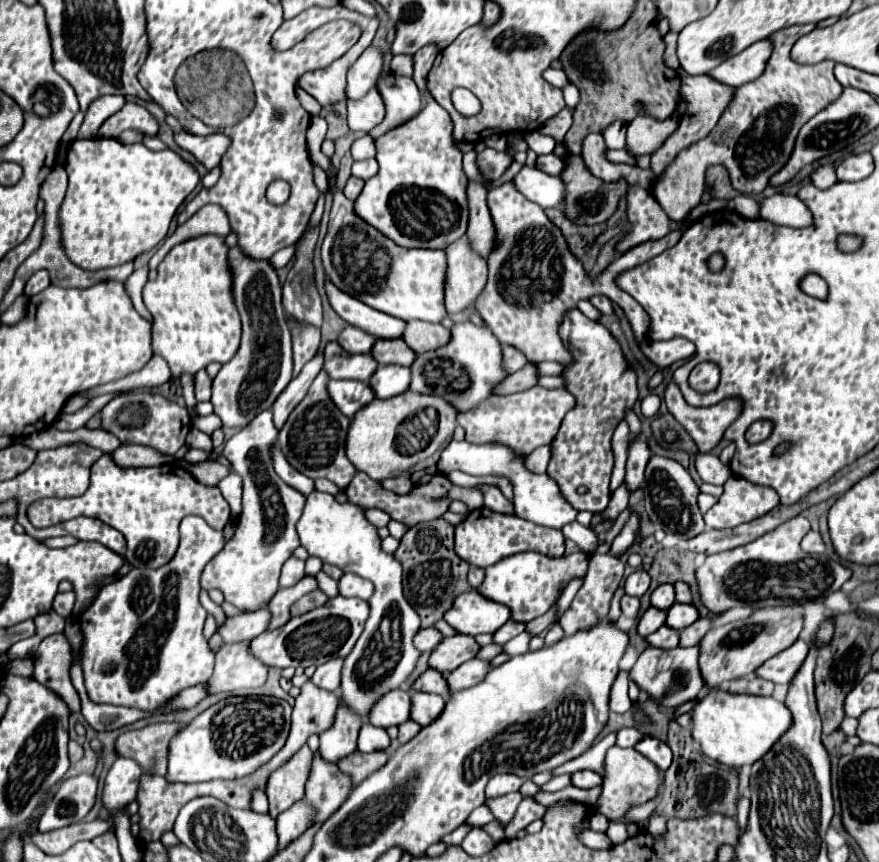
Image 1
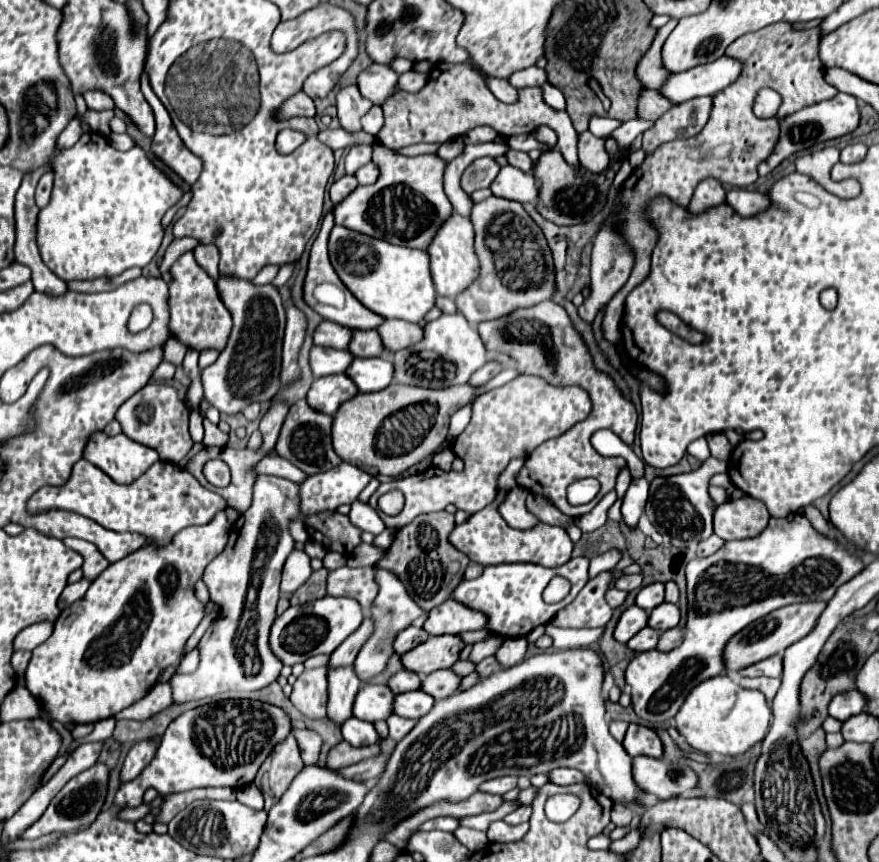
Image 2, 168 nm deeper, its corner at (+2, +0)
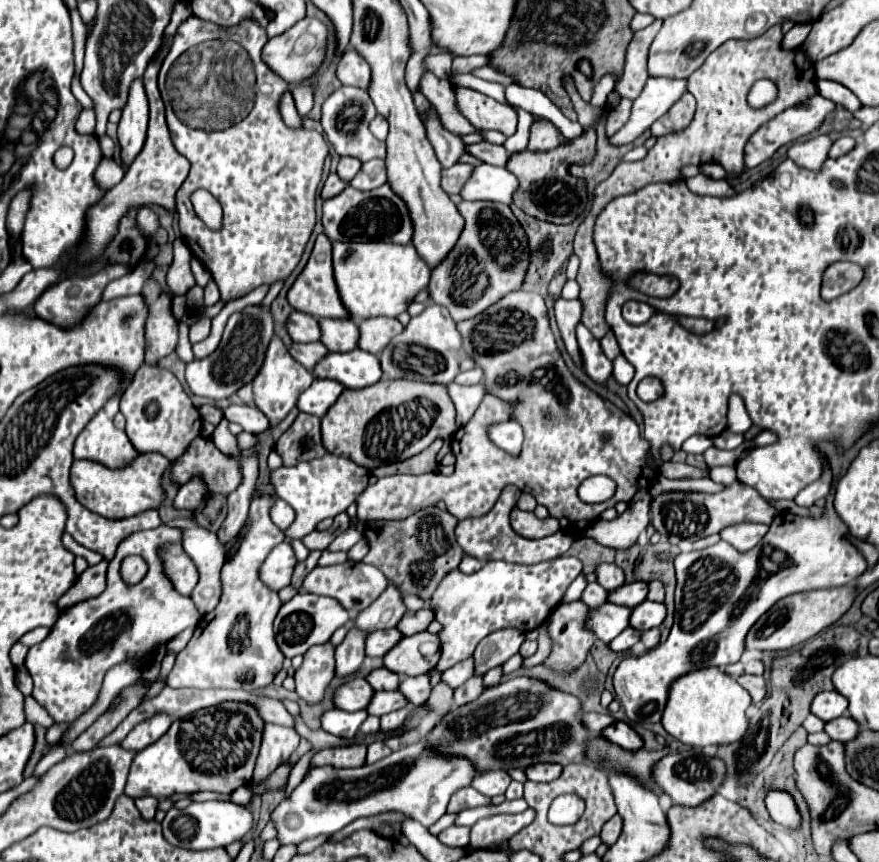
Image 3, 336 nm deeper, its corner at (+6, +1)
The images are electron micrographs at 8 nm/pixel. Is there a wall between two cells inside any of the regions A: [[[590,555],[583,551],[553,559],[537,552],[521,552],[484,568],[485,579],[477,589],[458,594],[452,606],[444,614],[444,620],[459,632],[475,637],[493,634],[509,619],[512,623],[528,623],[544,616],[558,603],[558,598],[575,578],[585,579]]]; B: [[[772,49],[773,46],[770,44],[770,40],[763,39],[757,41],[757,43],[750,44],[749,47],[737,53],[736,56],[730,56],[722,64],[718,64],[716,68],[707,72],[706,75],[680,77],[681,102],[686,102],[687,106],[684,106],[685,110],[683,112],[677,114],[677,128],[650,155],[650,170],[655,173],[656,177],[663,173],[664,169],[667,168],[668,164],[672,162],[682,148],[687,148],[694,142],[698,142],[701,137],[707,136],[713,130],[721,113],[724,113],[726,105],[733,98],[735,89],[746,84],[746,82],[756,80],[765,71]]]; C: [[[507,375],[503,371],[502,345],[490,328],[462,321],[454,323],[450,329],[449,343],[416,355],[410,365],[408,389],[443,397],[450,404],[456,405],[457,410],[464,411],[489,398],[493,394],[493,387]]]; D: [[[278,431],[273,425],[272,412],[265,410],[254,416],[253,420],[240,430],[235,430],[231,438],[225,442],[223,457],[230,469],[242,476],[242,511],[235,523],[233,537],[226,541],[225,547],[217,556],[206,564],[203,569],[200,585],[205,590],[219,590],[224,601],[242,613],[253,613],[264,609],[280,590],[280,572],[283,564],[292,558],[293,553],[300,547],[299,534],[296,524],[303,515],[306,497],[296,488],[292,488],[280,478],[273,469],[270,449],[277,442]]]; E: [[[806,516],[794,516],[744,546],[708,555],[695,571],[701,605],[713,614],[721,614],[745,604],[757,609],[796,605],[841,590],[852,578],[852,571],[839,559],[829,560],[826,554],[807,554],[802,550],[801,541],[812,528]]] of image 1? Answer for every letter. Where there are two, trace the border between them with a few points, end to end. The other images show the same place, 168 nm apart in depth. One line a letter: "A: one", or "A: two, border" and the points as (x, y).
A: two, border (475, 590), (487, 599), (502, 603), (508, 609), (510, 618)
B: two, border (706, 75), (724, 86), (734, 89)
C: one
D: one
E: one

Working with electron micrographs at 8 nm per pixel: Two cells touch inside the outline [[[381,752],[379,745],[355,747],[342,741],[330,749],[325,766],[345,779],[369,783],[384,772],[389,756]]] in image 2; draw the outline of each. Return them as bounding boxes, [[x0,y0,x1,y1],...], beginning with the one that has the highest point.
[[325,741,381,770],[334,753,388,783]]

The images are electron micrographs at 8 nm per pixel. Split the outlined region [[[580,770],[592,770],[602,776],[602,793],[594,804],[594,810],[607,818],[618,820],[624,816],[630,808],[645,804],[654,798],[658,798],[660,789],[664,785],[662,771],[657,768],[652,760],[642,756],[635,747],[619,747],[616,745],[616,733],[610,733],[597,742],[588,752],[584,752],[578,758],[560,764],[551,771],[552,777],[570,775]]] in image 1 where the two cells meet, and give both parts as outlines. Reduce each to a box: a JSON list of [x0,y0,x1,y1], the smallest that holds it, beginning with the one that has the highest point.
[[551,733,616,777],[594,746,664,821]]

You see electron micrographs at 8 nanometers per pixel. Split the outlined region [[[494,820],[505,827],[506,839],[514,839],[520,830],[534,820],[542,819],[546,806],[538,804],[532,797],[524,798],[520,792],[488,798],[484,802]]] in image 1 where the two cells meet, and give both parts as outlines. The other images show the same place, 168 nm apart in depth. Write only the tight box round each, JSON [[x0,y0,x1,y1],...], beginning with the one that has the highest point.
[[484,791,524,826],[504,797,546,839]]

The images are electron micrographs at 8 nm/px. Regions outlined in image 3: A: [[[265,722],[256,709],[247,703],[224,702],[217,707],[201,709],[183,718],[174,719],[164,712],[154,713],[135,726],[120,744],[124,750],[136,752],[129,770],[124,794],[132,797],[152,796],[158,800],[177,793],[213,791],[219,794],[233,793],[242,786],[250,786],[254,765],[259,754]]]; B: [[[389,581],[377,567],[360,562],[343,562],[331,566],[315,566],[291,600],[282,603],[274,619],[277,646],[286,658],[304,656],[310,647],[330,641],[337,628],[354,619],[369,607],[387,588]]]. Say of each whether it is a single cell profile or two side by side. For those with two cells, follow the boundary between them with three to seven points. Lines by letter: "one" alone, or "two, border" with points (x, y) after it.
A: two, border (174, 719), (165, 734), (144, 749), (136, 752)
B: two, border (299, 591), (331, 596), (346, 610), (351, 618)

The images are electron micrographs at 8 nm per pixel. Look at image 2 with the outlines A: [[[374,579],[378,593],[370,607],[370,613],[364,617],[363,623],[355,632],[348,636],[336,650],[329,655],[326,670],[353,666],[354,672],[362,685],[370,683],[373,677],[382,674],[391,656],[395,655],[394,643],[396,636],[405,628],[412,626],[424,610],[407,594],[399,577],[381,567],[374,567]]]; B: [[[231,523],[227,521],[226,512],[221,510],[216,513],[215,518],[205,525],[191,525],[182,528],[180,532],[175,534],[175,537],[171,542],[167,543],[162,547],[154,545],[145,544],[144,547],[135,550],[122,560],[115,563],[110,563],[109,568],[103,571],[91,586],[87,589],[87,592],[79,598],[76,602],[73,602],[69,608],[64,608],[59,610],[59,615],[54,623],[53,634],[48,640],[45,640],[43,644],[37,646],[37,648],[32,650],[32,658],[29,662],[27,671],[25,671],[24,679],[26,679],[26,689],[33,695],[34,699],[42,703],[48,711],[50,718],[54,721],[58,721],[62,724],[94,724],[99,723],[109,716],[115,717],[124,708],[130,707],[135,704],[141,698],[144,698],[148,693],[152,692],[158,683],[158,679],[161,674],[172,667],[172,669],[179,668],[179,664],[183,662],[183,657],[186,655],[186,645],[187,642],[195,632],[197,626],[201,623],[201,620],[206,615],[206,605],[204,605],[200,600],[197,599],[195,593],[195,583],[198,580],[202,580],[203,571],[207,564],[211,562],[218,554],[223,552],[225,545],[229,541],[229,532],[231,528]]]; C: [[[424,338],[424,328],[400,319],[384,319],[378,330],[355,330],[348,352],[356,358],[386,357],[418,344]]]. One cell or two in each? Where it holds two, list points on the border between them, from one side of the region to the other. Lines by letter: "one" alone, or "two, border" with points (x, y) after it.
A: two, border (367, 616), (373, 621), (373, 630), (361, 645), (352, 665)
B: one
C: two, border (377, 330), (385, 350), (385, 355)

